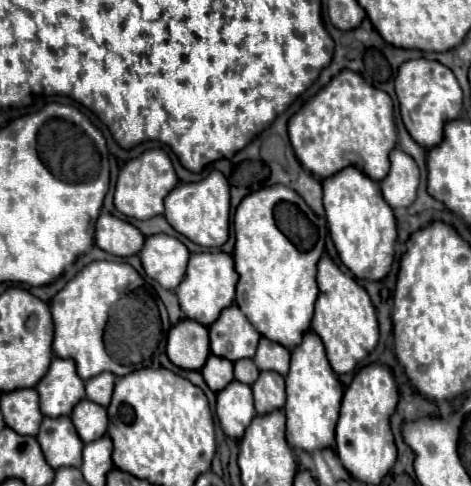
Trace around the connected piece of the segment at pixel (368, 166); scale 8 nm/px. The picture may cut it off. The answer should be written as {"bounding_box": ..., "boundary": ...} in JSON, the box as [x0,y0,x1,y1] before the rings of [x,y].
{"bounding_box":[288,69,396,181],"boundary":[[[344,69],[292,115],[288,133],[300,165],[312,175],[328,179],[346,167],[358,167],[370,179],[382,181],[390,169],[388,155],[396,147],[392,99],[384,91],[366,85],[358,73]]]}

